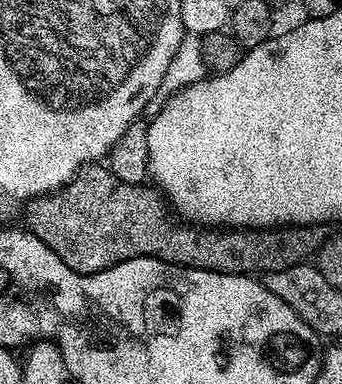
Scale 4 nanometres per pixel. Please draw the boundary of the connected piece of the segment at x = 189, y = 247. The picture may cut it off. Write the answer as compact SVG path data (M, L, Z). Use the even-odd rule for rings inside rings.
M92 163L80 169L68 185L47 194L46 197L34 198L26 209L28 225L26 228L32 238L38 244L40 241L46 252L59 257L61 263L65 263L65 267L78 273L96 273L129 259L156 257L165 263L180 265L186 269L266 275L304 264L318 254L325 241L324 230L317 225L293 225L277 229L192 225L176 216L158 189L148 187L146 184L125 183L117 179L117 175L103 163Z

